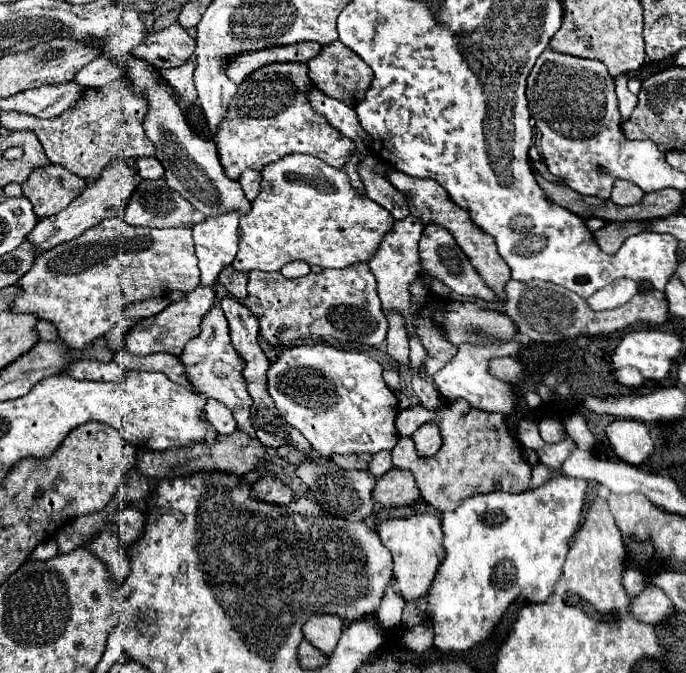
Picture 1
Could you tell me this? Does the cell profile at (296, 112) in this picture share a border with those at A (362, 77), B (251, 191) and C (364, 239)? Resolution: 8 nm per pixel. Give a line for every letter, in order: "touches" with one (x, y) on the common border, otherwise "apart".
A: touches (308, 75)
B: touches (247, 169)
C: touches (308, 155)

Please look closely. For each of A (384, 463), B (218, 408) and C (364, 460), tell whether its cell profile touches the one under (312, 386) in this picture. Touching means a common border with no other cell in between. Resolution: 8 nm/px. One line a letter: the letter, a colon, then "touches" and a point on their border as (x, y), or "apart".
A: touches (381, 451)
B: apart
C: touches (350, 454)

